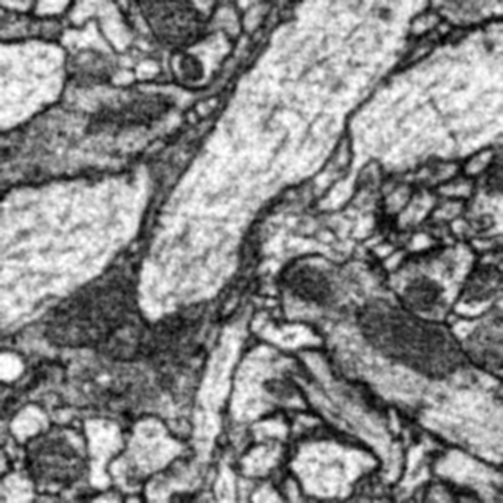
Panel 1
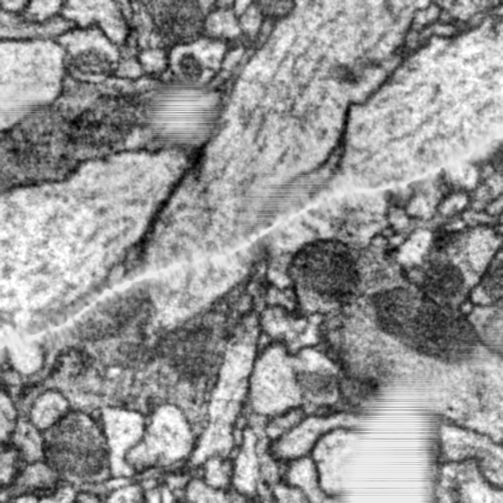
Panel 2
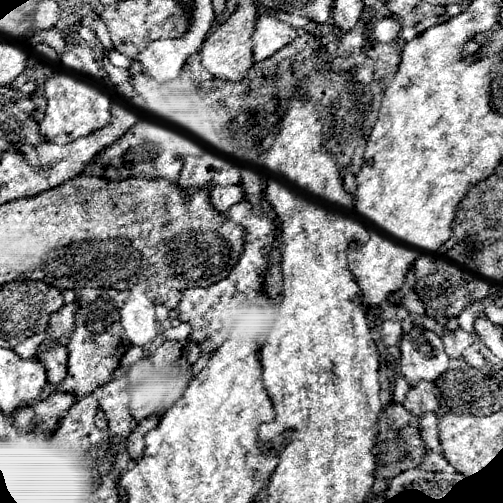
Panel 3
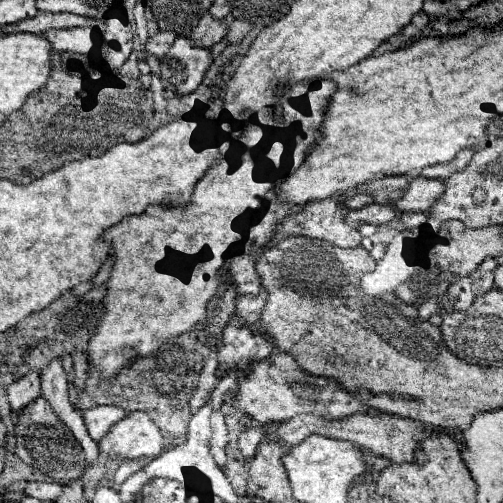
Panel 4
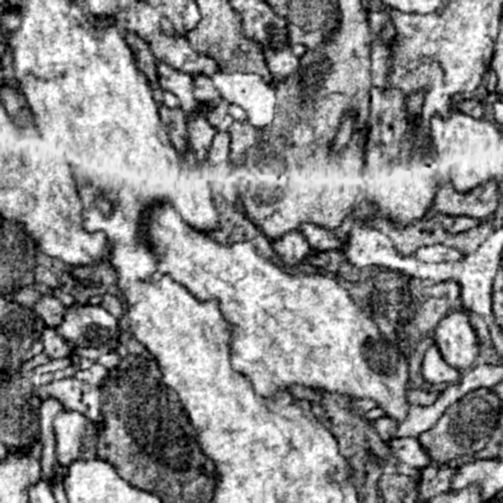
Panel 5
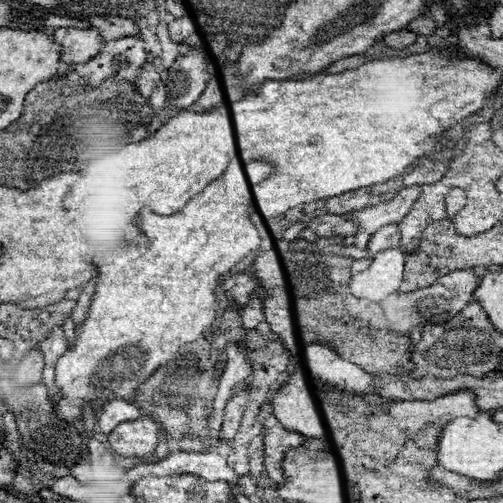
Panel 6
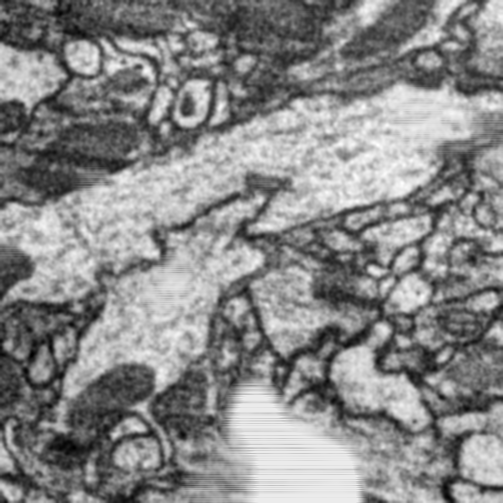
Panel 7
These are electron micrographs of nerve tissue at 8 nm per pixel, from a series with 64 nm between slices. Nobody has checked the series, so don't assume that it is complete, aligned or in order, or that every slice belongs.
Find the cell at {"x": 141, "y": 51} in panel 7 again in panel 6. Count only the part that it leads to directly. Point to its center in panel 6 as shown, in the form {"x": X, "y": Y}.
{"x": 113, "y": 28}

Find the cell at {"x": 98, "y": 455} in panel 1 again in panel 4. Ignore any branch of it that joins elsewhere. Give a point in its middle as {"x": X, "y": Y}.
{"x": 99, "y": 420}

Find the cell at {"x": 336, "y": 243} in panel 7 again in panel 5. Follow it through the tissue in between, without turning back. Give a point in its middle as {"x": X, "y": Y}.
{"x": 201, "y": 133}

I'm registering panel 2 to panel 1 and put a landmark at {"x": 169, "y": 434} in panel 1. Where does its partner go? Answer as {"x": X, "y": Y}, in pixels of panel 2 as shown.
{"x": 189, "y": 424}

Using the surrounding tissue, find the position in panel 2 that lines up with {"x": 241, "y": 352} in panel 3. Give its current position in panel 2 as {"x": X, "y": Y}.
{"x": 340, "y": 172}

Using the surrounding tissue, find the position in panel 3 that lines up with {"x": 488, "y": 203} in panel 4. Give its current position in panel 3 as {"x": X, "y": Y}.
{"x": 91, "y": 420}

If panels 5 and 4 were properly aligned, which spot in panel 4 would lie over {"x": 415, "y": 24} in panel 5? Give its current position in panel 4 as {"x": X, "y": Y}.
{"x": 447, "y": 443}

